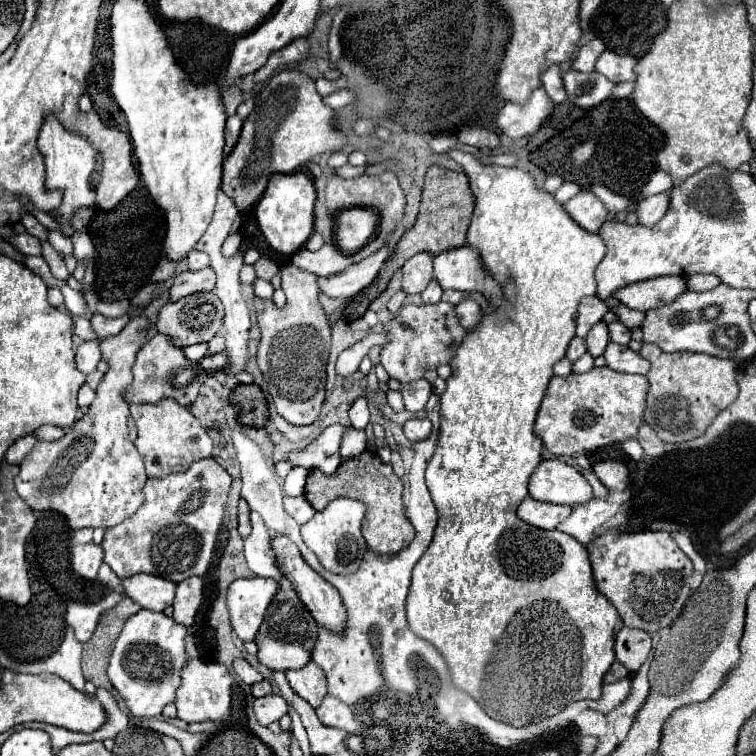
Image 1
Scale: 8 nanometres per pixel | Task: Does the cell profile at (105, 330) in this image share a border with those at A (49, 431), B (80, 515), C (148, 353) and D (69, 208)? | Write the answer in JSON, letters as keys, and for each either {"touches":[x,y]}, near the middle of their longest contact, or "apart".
{"A":"apart","B":{"touches":[118,332]},"C":"apart","D":"apart"}

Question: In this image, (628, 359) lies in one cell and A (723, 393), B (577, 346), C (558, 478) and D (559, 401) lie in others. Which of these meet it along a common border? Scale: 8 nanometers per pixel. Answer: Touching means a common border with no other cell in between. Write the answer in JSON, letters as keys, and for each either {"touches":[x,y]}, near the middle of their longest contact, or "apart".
{"A":{"touches":[647,360]},"B":"apart","C":"apart","D":{"touches":[624,373]}}

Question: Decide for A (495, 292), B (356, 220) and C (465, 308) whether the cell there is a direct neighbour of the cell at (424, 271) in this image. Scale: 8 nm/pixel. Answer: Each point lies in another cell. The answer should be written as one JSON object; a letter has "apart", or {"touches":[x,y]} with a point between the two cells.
{"A":{"touches":[432,269]},"B":"apart","C":"apart"}

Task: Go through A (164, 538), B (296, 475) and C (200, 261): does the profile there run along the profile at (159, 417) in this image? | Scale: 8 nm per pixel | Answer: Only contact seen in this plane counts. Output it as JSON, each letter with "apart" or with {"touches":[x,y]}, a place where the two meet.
{"A":{"touches":[178,472]},"B":"apart","C":"apart"}

